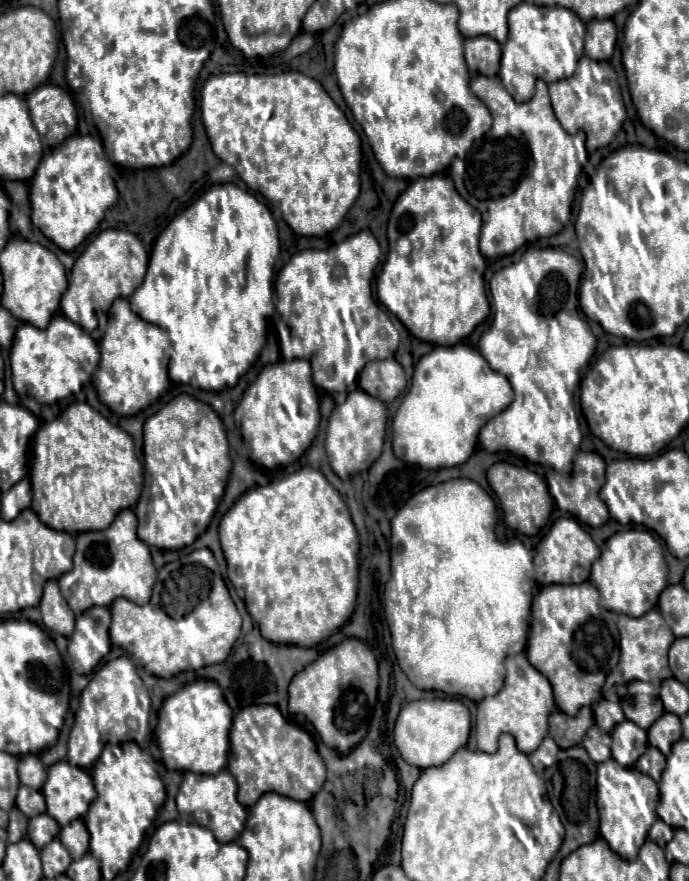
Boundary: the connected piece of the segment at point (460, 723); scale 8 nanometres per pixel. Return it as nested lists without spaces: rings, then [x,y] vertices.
[[[432,698],[414,700],[402,706],[396,726],[394,744],[402,758],[418,768],[430,768],[444,764],[458,748],[464,748],[470,734],[470,712],[456,698]]]

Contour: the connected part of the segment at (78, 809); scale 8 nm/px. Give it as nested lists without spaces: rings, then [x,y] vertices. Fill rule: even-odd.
[[[60,760],[48,768],[42,794],[48,814],[60,826],[66,826],[88,812],[88,804],[96,798],[96,788],[92,788],[92,778],[86,770]]]

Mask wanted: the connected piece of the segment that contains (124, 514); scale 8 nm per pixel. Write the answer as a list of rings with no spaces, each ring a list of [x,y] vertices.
[[[126,508],[110,524],[110,536],[108,536],[106,530],[100,530],[100,532],[80,532],[76,536],[74,568],[58,578],[60,592],[68,600],[68,606],[72,608],[74,614],[82,614],[84,610],[88,610],[92,606],[110,606],[112,600],[120,598],[120,596],[128,598],[128,600],[132,600],[136,604],[148,604],[150,594],[152,594],[152,586],[156,582],[156,566],[152,564],[152,556],[150,556],[148,546],[138,538],[136,526],[138,526],[136,514],[130,508]]]

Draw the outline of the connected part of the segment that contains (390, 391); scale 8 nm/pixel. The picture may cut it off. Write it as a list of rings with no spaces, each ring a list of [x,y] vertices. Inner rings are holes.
[[[394,358],[374,360],[360,372],[358,384],[370,396],[380,398],[382,402],[392,402],[406,388],[406,376]]]

